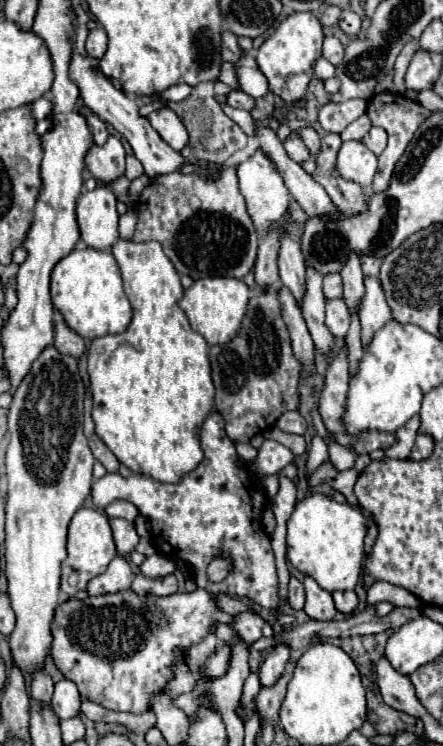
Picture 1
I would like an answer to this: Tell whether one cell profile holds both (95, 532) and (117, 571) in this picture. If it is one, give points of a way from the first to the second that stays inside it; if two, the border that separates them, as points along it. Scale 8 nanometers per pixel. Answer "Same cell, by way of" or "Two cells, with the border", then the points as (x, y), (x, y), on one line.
Two cells, with the border (87, 591), (88, 582), (90, 582), (92, 578), (95, 578), (96, 576), (103, 574), (108, 569), (110, 562), (118, 555)

